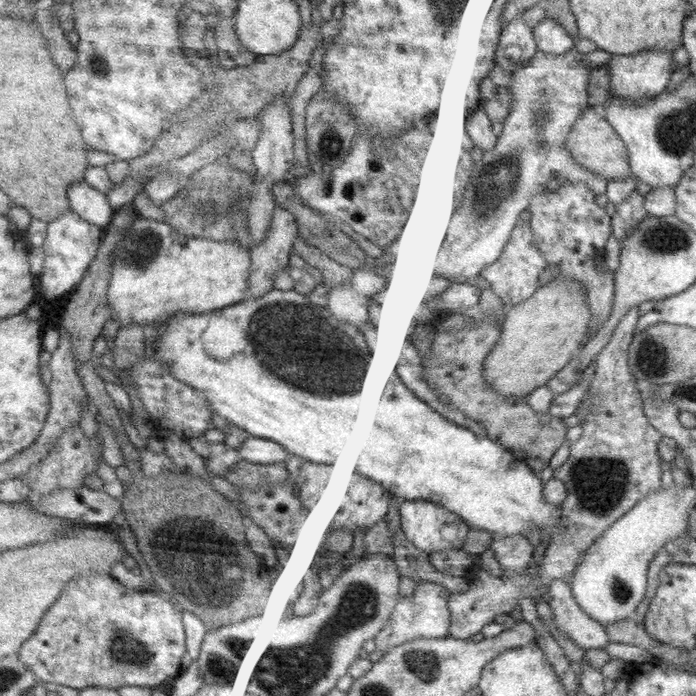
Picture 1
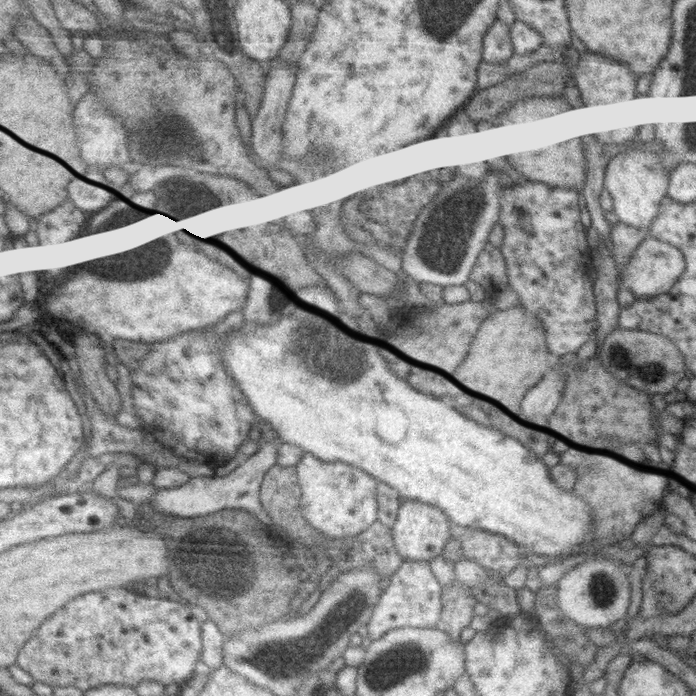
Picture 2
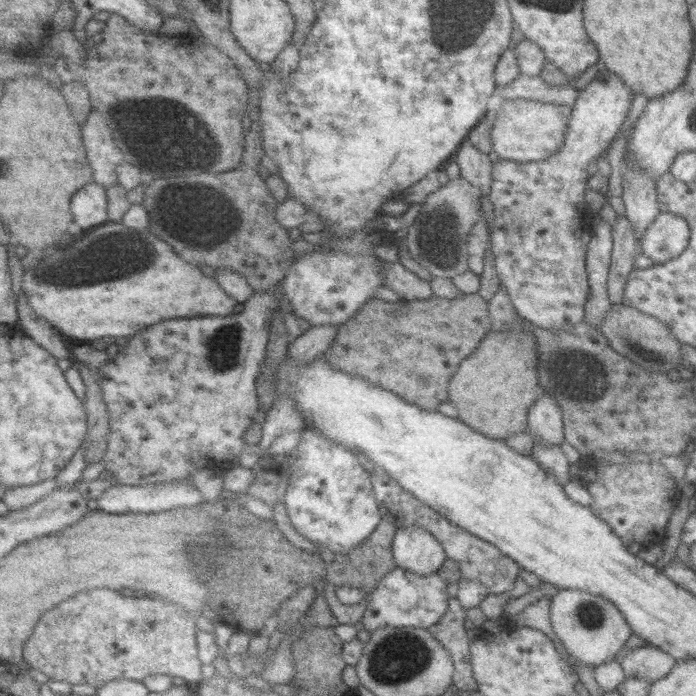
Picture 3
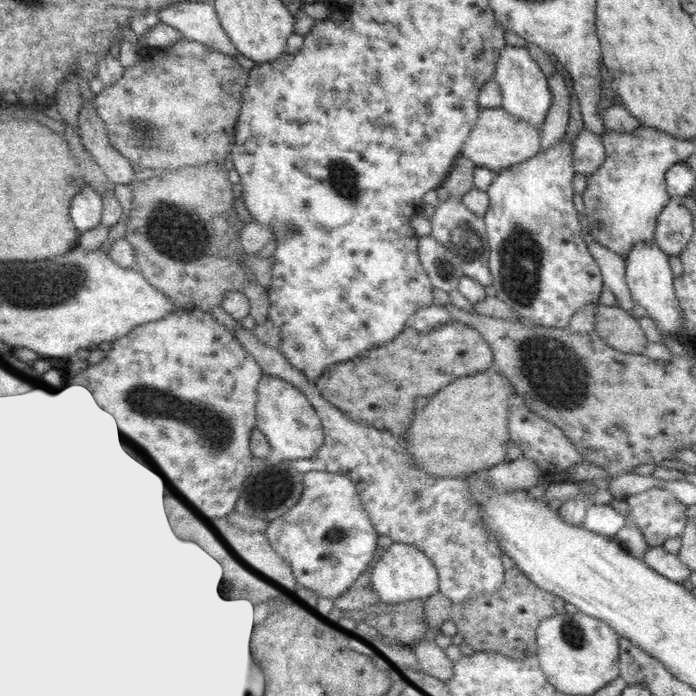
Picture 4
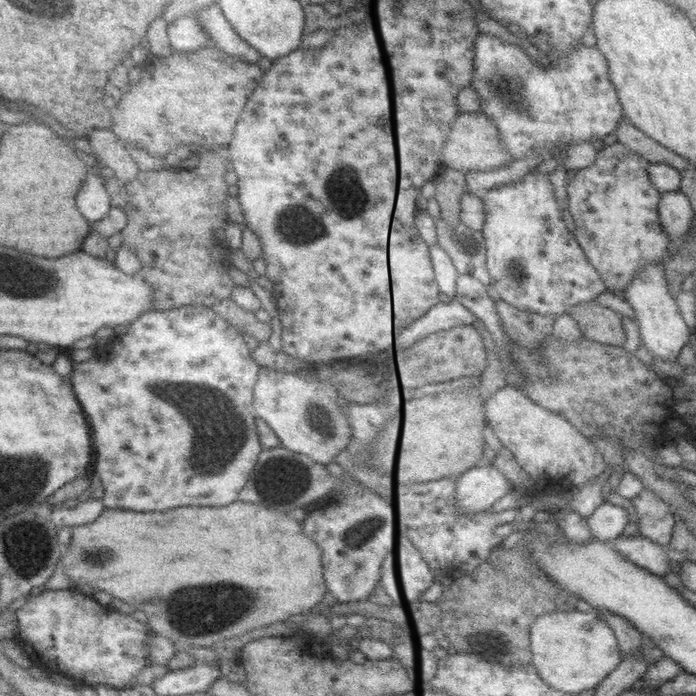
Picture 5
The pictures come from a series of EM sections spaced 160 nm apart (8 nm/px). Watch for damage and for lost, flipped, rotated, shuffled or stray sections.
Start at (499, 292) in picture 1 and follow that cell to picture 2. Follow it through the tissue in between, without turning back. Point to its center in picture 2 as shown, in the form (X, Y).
(490, 272)

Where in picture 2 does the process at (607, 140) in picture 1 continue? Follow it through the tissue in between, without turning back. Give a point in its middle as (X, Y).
(551, 154)

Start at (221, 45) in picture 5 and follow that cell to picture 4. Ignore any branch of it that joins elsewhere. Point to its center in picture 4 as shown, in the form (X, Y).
(198, 21)

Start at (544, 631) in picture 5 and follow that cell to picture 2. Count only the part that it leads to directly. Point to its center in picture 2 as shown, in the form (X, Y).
(596, 594)

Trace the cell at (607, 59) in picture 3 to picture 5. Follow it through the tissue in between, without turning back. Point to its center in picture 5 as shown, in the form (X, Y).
(672, 86)

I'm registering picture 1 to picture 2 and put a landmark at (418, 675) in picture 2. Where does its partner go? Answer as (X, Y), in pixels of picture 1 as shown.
(429, 685)

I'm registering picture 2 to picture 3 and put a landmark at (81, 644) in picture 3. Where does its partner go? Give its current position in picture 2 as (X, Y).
(83, 646)

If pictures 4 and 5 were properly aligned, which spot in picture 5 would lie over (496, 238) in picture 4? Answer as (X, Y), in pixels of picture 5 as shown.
(491, 236)

